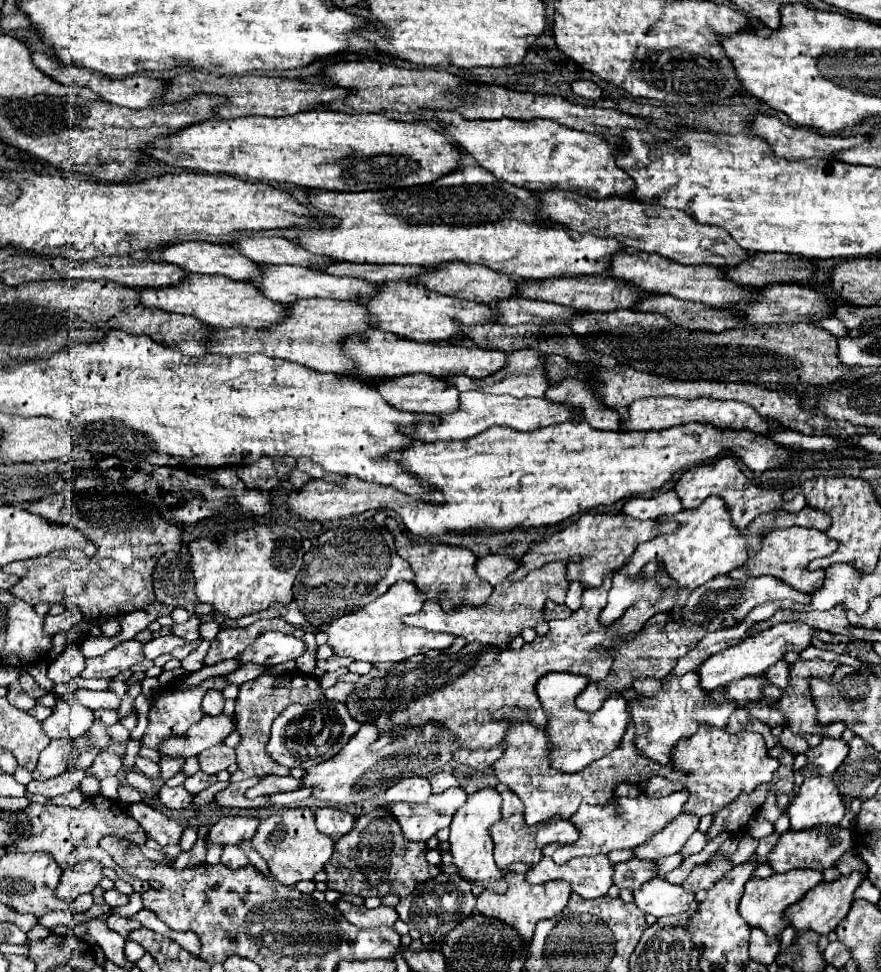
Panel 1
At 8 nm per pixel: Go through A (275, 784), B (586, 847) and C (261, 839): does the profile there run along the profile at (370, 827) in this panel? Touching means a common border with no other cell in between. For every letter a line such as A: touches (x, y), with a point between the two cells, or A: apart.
A: apart
B: apart
C: touches (330, 856)

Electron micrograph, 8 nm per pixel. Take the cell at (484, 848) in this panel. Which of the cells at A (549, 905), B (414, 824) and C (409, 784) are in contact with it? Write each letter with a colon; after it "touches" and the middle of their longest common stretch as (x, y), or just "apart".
A: touches (495, 893)
B: touches (457, 810)
C: apart

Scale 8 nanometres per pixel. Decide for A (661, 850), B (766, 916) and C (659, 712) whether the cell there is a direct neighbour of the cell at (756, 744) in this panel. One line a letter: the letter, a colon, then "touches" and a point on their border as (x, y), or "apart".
A: touches (690, 814)
B: apart
C: touches (691, 736)

